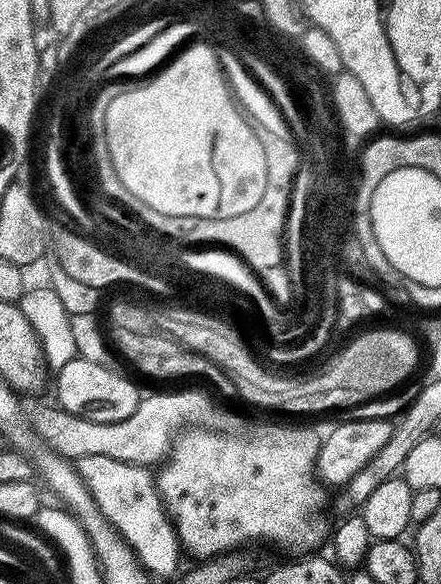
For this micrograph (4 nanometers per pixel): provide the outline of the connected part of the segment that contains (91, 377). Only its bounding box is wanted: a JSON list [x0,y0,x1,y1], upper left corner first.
[55,356,141,422]

